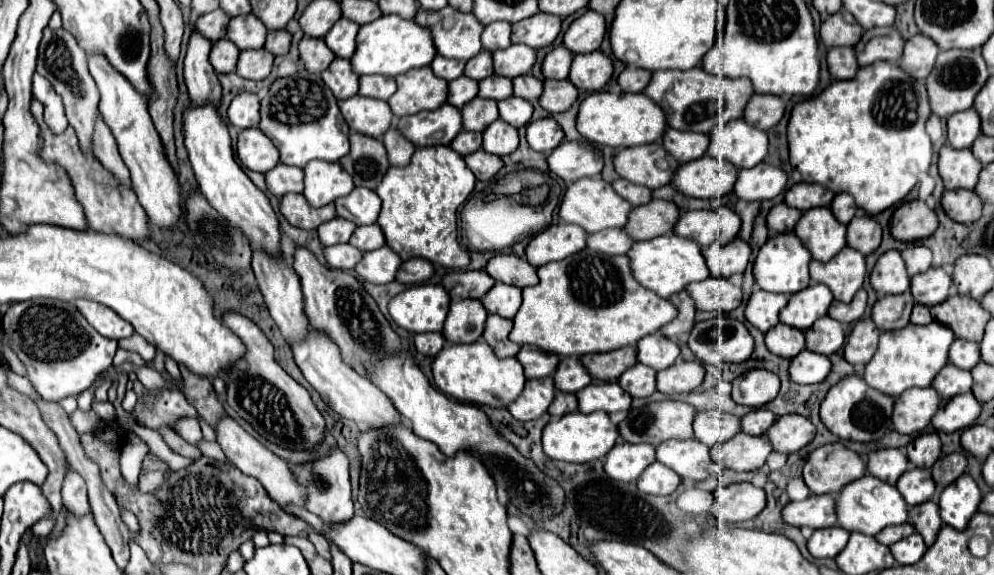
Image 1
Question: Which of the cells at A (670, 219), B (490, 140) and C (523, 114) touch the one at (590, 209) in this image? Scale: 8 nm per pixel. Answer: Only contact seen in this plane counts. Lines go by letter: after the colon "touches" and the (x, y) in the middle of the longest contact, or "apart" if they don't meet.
A: touches (627, 218)
B: apart
C: apart

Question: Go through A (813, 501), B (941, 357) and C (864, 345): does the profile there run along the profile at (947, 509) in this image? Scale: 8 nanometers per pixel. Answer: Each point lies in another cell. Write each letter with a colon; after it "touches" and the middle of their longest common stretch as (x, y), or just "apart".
A: apart
B: apart
C: apart

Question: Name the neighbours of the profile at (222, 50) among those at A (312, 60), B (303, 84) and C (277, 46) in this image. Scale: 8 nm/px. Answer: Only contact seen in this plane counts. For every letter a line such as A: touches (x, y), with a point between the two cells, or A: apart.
A: apart
B: apart
C: apart

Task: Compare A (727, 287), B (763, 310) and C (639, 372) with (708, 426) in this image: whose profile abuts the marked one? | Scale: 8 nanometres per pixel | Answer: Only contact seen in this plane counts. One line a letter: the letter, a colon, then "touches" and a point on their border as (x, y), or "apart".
A: apart
B: apart
C: apart

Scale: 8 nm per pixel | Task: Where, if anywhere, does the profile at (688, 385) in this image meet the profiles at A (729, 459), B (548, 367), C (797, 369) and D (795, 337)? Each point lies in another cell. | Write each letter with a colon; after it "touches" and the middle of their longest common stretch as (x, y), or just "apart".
A: apart
B: apart
C: apart
D: apart

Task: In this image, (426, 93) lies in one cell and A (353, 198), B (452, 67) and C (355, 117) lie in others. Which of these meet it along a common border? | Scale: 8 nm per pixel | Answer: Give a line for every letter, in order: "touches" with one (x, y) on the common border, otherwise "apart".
A: apart
B: touches (437, 75)
C: touches (391, 108)

